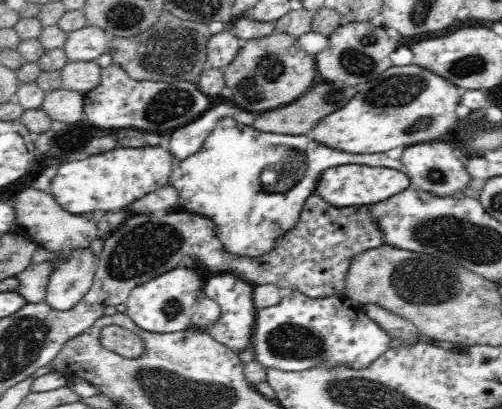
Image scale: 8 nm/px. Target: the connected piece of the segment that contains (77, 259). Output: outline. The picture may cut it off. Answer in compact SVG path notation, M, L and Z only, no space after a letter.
M39 247L31 256L31 263L52 263L54 268L48 276L46 282L45 301L56 310L70 310L82 297L90 290L97 267L98 256L94 255L94 251L89 247L72 248L68 254L54 252Z

